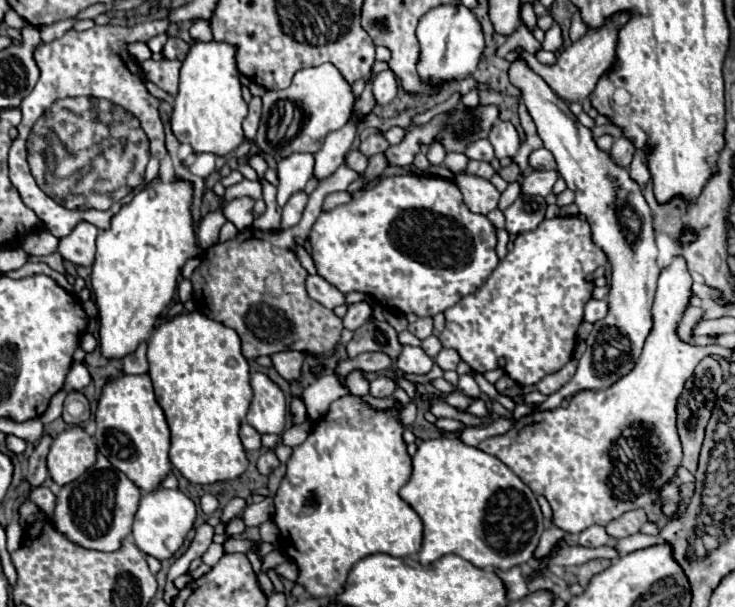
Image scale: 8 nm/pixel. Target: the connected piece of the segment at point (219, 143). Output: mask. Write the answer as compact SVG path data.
M193 40L187 50L185 60L181 62L179 94L175 96L175 104L173 104L171 128L177 140L191 144L195 152L213 152L217 156L227 156L231 150L235 150L245 140L241 134L241 122L247 116L247 104L241 98L241 80L239 80L235 54L237 54L237 48L229 42Z

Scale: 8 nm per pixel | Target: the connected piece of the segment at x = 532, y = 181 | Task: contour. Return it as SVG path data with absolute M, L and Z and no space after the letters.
M545 170L545 172L531 172L529 176L523 178L523 192L525 194L551 194L551 188L559 174L555 170Z

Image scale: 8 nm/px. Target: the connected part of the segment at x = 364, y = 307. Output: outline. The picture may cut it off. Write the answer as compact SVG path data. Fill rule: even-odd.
M367 302L349 304L347 308L349 310L347 310L347 316L343 318L343 326L349 328L349 330L357 330L373 314L373 310L371 310L371 306Z

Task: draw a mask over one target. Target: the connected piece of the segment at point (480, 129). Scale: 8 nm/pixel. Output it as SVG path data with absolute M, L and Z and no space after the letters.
M479 104L471 110L467 110L465 106L457 106L453 110L447 110L447 112L441 112L437 116L433 116L427 124L421 124L421 126L415 126L411 128L403 142L397 144L397 146L389 146L389 150L385 152L387 154L387 160L391 166L409 166L415 158L415 154L419 152L419 146L421 144L435 144L439 140L439 144L447 150L447 152L465 152L467 144L475 142L475 140L481 140L481 138L487 138L489 130L493 128L495 120L499 118L499 106L495 104Z

